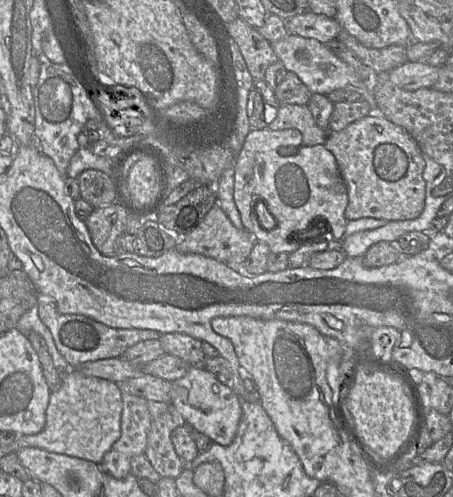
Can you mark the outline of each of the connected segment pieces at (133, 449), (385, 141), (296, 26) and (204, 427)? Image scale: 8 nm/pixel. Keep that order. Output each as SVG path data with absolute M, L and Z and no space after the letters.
M122 394L121 436L99 463L101 470L116 479L131 474L131 460L144 454L151 427L148 401L131 394Z
M373 112L338 132L328 132L324 146L334 155L347 187L347 220L411 220L425 207L425 160L411 135L383 115Z
M310 10L283 20L286 20L286 28L289 33L305 38L313 38L323 44L336 39L342 31L335 18L316 14Z
M191 366L187 373L171 382L171 404L191 428L221 446L230 445L242 416L240 397L226 384L201 366Z

